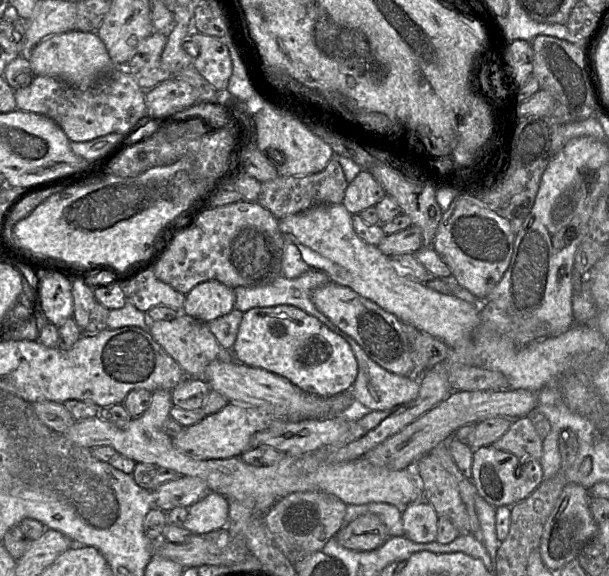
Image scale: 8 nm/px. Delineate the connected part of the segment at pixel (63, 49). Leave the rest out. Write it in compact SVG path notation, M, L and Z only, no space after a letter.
M77 30L55 34L42 40L28 53L34 75L58 78L76 88L86 90L117 66L96 32Z

